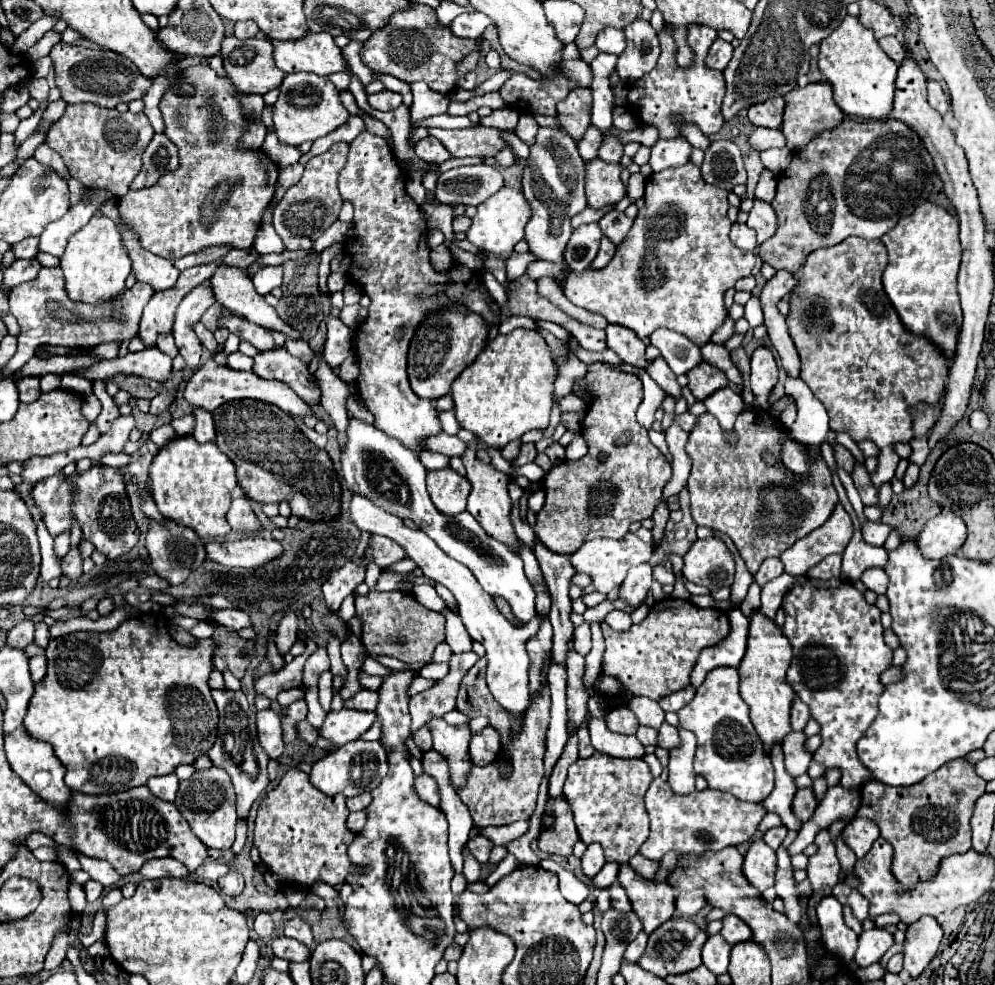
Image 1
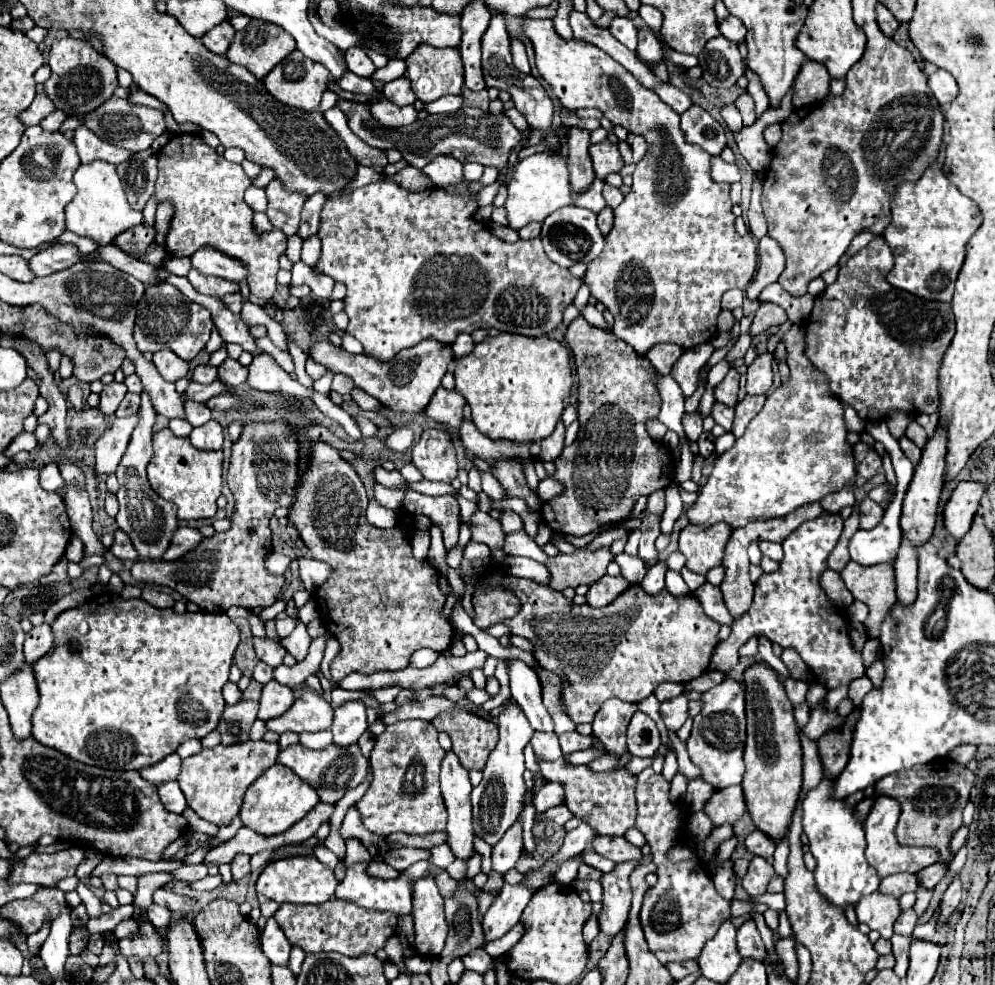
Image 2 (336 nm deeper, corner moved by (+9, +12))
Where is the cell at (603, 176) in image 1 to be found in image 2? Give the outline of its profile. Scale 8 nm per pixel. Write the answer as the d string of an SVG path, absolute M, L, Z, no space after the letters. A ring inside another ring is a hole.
M603 140L599 144L591 144L589 154L591 154L591 160L593 160L595 176L599 180L605 180L605 176L611 174L611 172L619 172L625 164L617 146L611 144L609 140Z

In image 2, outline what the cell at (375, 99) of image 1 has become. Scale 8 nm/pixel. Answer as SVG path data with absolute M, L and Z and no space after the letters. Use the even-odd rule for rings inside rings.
M397 78L393 82L387 82L383 86L383 96L397 106L407 106L417 100L417 96L411 90L411 82L407 78Z

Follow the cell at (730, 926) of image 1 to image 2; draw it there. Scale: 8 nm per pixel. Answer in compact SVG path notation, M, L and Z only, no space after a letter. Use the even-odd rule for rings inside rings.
M747 920L741 924L741 928L737 928L737 950L743 958L763 960L765 946L753 920Z

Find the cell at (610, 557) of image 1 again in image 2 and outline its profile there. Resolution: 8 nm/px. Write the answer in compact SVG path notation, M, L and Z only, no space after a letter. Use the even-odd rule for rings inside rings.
M793 324L783 334L783 342L789 352L787 364L791 368L791 378L787 384L779 386L773 394L767 394L767 402L763 410L749 422L745 434L737 438L731 450L723 452L715 460L707 484L701 488L697 502L687 512L689 524L709 526L709 524L725 522L731 528L739 528L753 520L779 518L807 502L821 500L829 492L841 490L849 482L855 482L853 448L845 440L847 428L843 424L843 408L837 396L829 390L825 374L815 370L815 366L805 358L803 336L805 330L801 324Z

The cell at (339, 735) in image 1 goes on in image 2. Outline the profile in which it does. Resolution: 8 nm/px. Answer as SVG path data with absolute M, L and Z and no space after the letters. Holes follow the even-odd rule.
M303 692L283 716L267 722L267 730L273 730L277 734L319 732L329 730L331 722L333 722L331 704L321 694Z

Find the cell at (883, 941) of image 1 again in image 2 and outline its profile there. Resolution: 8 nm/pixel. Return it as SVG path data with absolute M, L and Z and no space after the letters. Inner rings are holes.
M873 892L871 896L861 898L861 902L855 906L855 912L861 924L867 924L871 930L877 930L881 938L889 940L893 936L893 924L901 914L901 908L897 898Z

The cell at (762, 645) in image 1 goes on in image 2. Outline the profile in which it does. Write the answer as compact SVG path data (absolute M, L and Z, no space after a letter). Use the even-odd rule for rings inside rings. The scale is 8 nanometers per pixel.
M765 662L751 664L743 674L745 684L745 714L747 714L747 744L745 744L745 776L743 776L743 794L747 810L759 830L771 838L783 838L787 834L791 814L795 810L799 792L801 792L801 742L799 728L793 718L793 704L789 702L779 674Z

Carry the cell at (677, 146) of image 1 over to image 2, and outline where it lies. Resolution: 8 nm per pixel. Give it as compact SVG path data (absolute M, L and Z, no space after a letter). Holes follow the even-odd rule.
M629 134L627 142L629 142L629 146L633 148L633 162L639 162L639 160L645 156L645 152L647 152L647 142L645 142L645 138L643 138L643 136L637 136L637 134Z

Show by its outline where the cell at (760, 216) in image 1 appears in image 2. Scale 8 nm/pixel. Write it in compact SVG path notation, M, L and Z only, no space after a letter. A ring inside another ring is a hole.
M763 236L759 240L759 268L757 268L755 280L747 288L747 298L755 300L767 284L777 282L783 268L785 268L785 254L781 252L781 246L777 246L773 238Z

